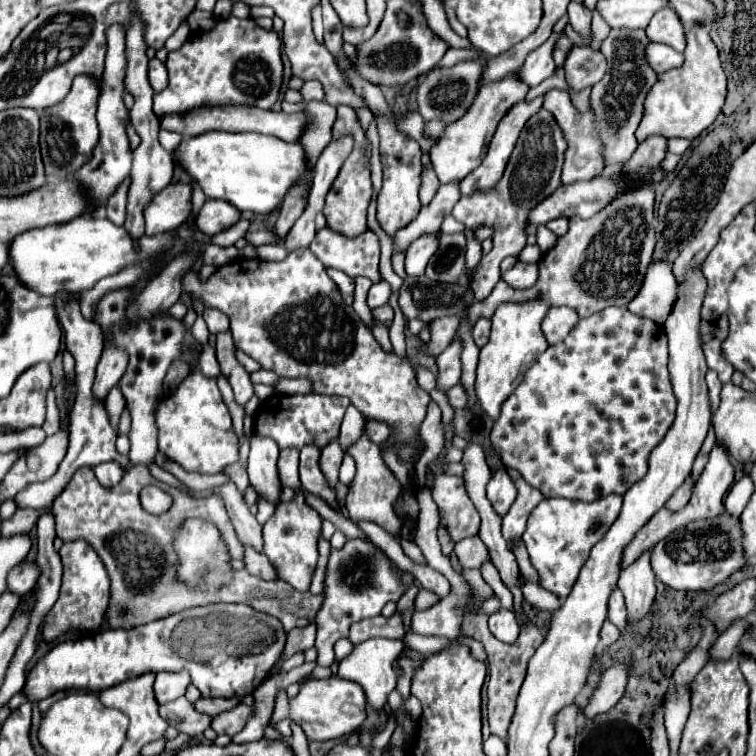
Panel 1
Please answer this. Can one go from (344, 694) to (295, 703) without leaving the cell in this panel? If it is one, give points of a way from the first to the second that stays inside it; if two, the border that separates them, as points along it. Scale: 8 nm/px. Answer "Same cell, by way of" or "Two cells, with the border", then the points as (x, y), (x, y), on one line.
Same cell, by way of (343, 693)

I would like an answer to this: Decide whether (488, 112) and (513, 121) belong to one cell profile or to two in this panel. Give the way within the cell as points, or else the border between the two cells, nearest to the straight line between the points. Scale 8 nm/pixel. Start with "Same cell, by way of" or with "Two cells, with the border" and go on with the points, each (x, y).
Two cells, with the border (459, 181), (462, 181), (472, 170), (480, 166), (486, 155), (487, 147), (491, 144), (494, 132), (502, 121), (504, 114), (512, 106), (526, 99)

